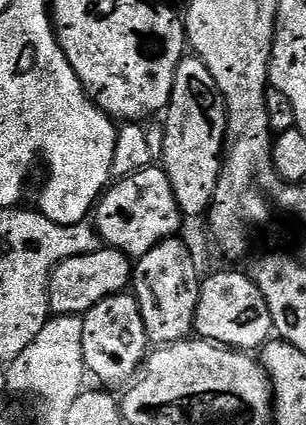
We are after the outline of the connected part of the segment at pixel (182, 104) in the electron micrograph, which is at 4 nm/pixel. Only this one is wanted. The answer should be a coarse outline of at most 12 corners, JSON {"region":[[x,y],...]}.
{"region":[[184,57],[161,168],[184,216],[206,215],[223,170],[227,105]]}

